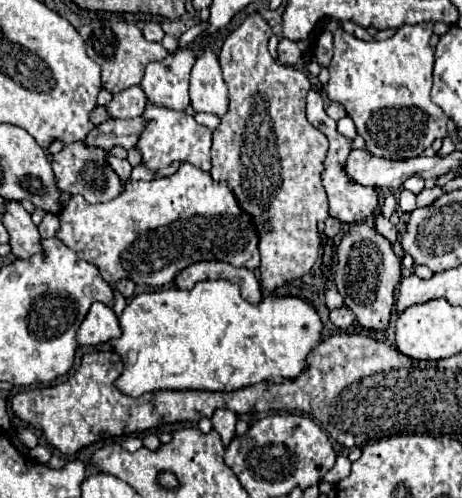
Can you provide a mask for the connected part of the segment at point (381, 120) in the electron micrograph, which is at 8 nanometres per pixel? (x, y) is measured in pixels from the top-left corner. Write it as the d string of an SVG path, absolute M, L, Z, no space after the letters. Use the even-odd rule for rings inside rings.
M432 23L418 25L402 25L390 39L386 41L362 41L354 35L348 35L344 29L334 33L334 57L330 63L330 81L326 85L330 101L338 101L346 107L346 115L356 123L358 135L366 141L366 151L378 157L416 157L422 155L424 149L432 145L434 139L446 137L446 113L432 103L432 65L434 65L434 49L430 45Z

